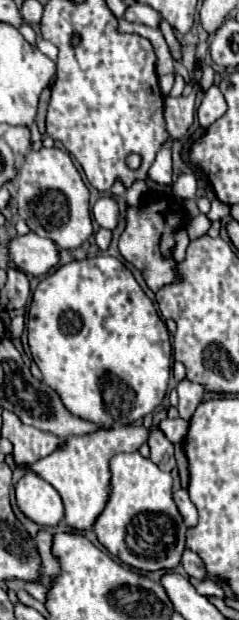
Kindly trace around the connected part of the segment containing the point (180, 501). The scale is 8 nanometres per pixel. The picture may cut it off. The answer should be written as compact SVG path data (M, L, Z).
M178 489L174 493L174 501L176 501L176 505L178 505L178 509L180 509L182 517L184 517L186 527L194 527L198 523L198 511L196 511L194 503L188 497L188 489Z

